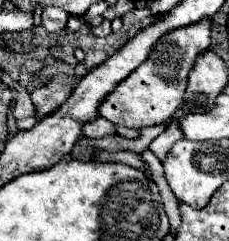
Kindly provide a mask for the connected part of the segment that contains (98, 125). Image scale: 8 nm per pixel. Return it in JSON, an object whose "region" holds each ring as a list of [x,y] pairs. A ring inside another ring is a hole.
{"region":[[[98,117],[98,119],[84,125],[84,135],[86,137],[104,137],[104,135],[116,137],[116,125],[112,125],[112,123],[104,121],[102,117]]]}

